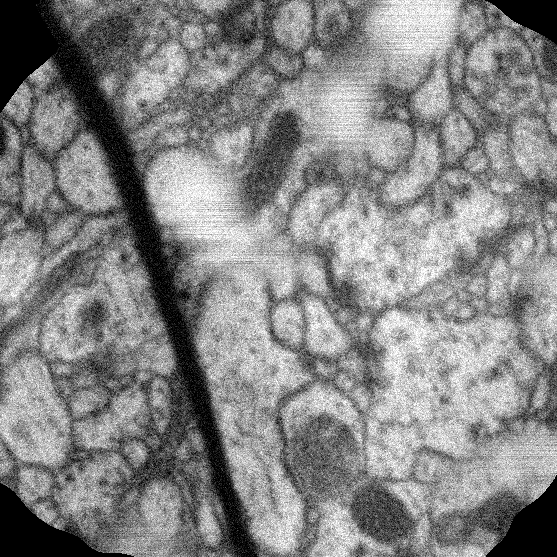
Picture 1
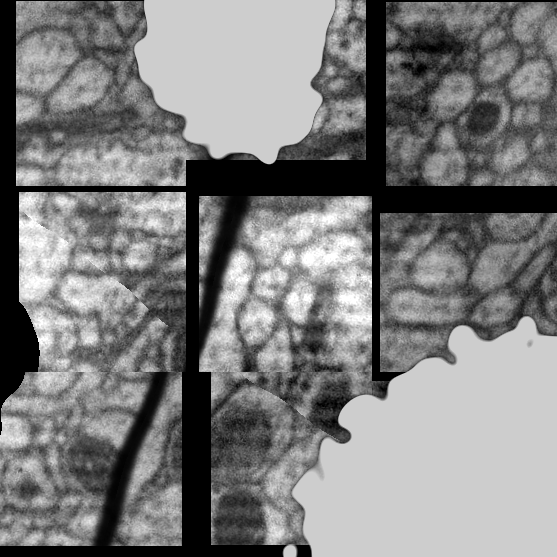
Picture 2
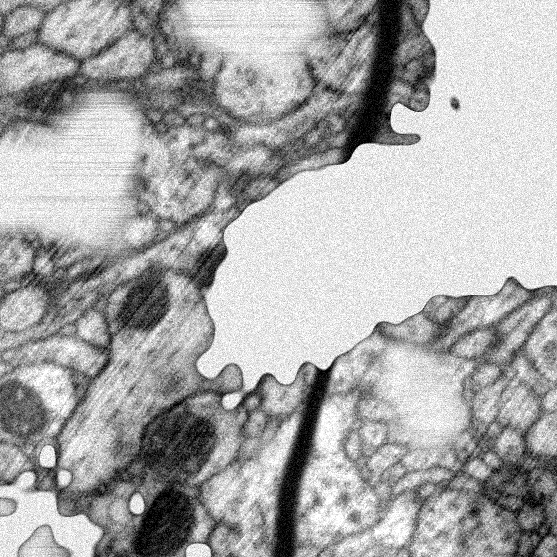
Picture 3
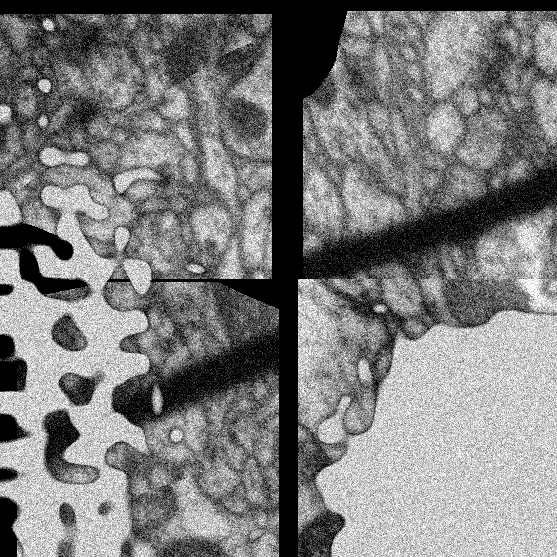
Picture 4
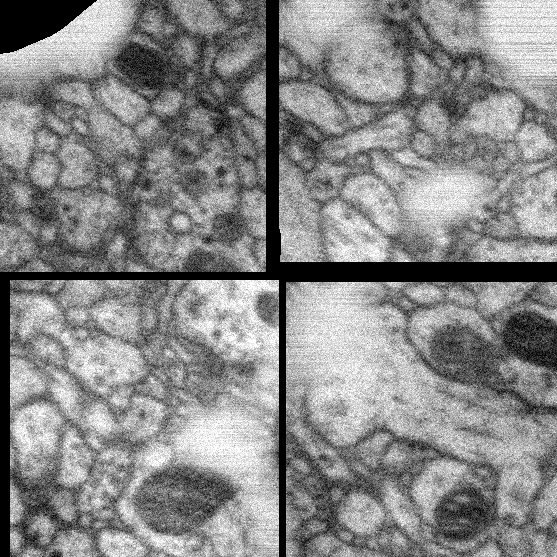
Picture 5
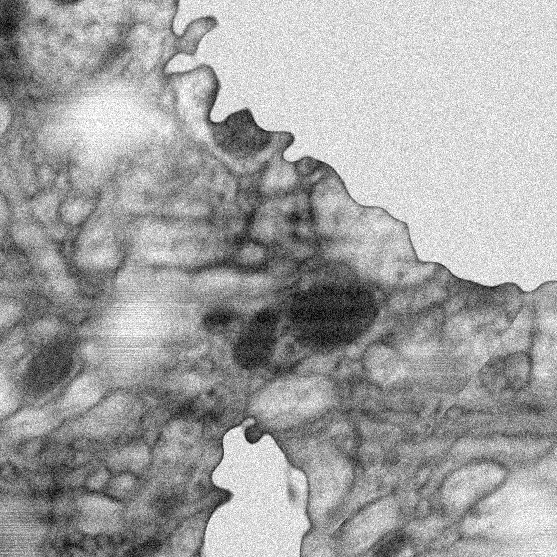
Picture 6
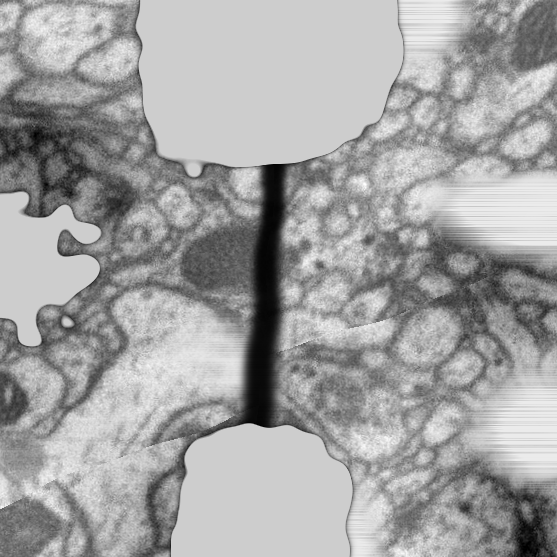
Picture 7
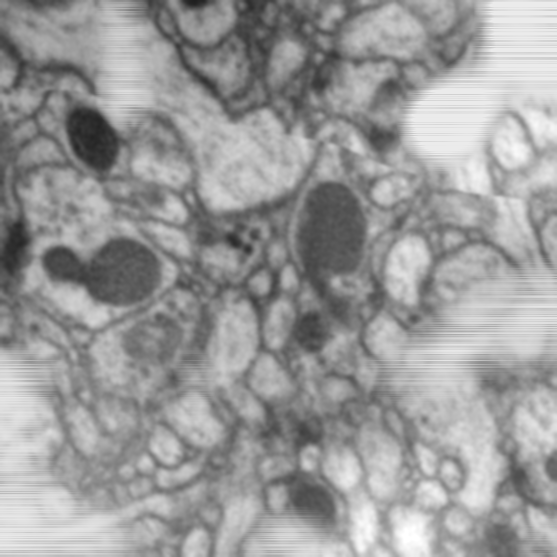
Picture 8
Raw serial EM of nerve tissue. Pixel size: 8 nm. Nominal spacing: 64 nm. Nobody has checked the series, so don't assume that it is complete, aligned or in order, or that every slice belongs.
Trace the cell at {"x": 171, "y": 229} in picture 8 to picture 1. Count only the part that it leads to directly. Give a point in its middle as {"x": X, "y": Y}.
{"x": 327, "y": 339}

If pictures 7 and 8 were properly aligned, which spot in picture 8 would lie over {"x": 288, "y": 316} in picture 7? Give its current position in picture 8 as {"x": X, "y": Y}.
{"x": 252, "y": 339}

